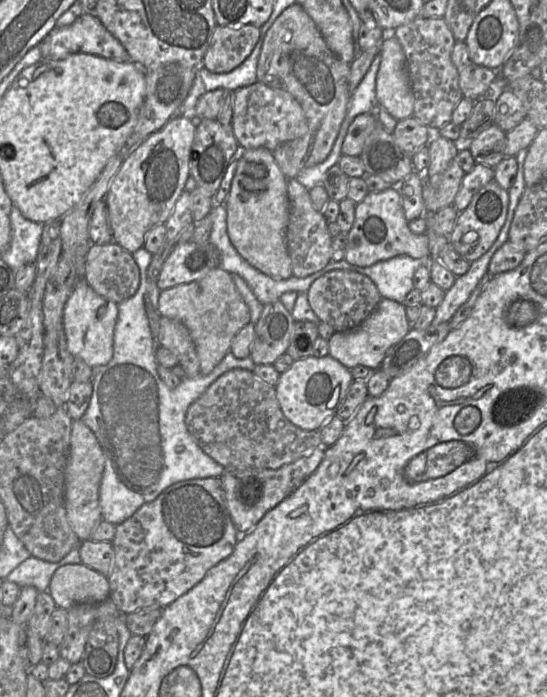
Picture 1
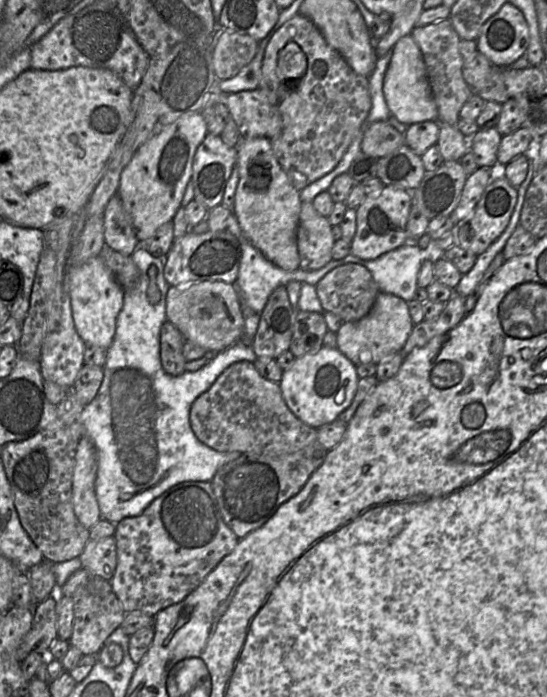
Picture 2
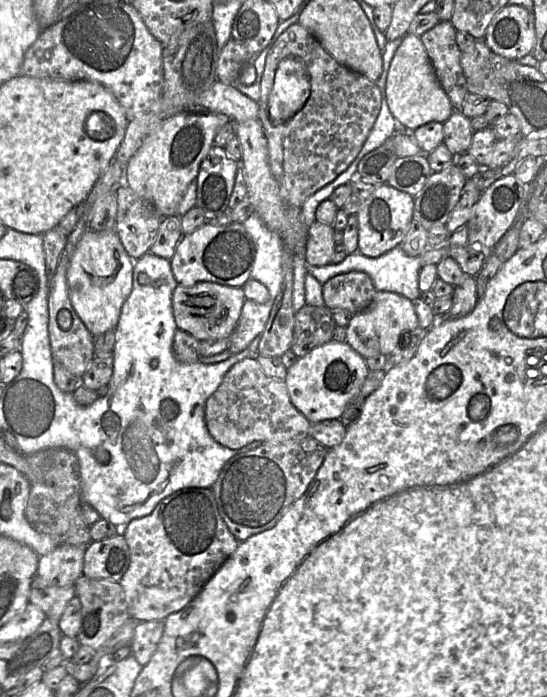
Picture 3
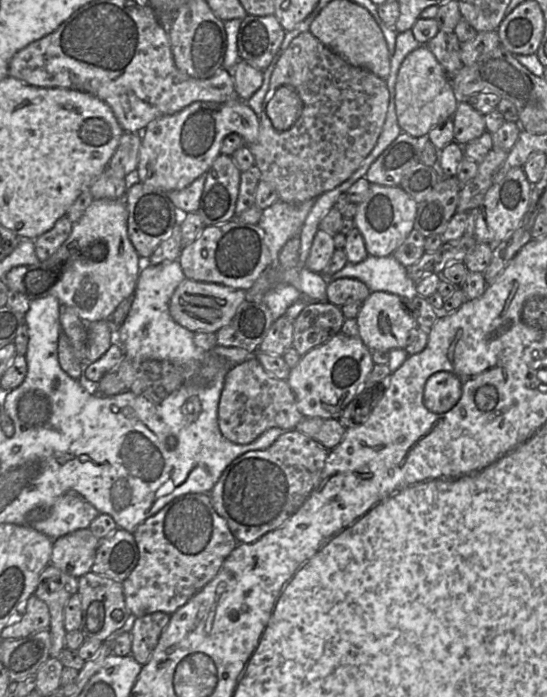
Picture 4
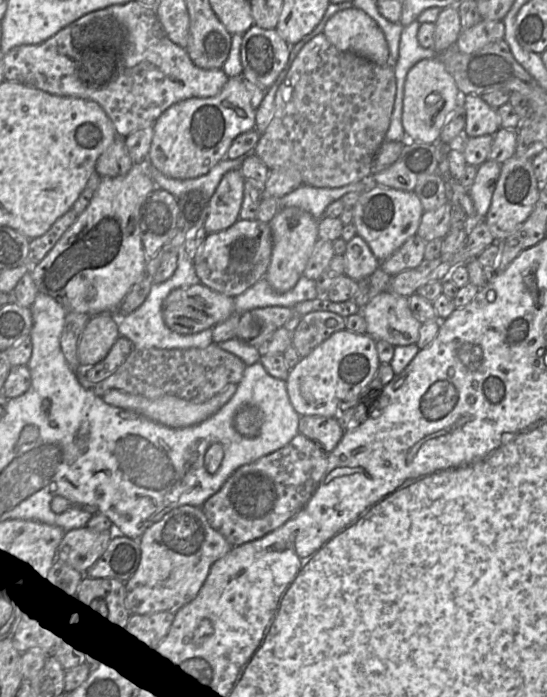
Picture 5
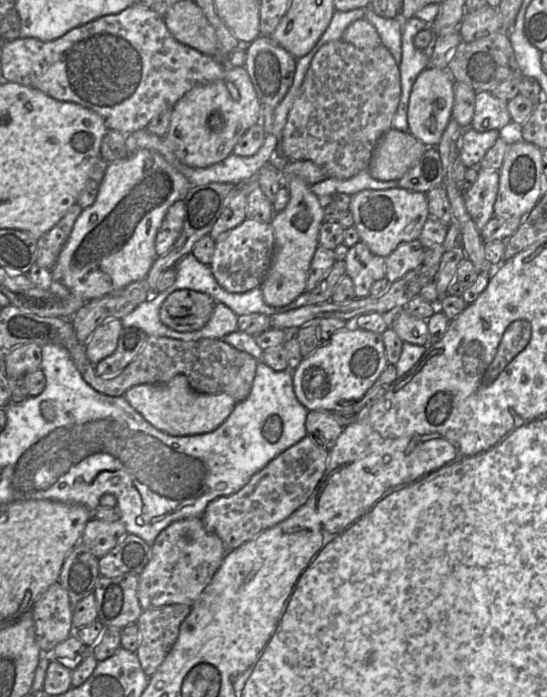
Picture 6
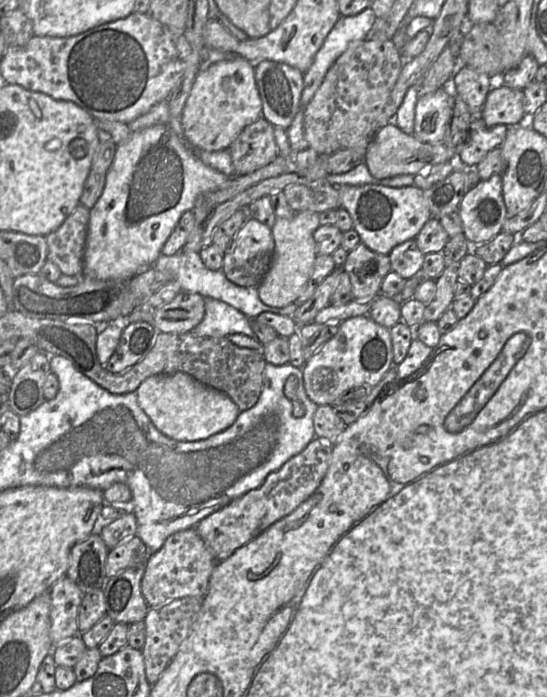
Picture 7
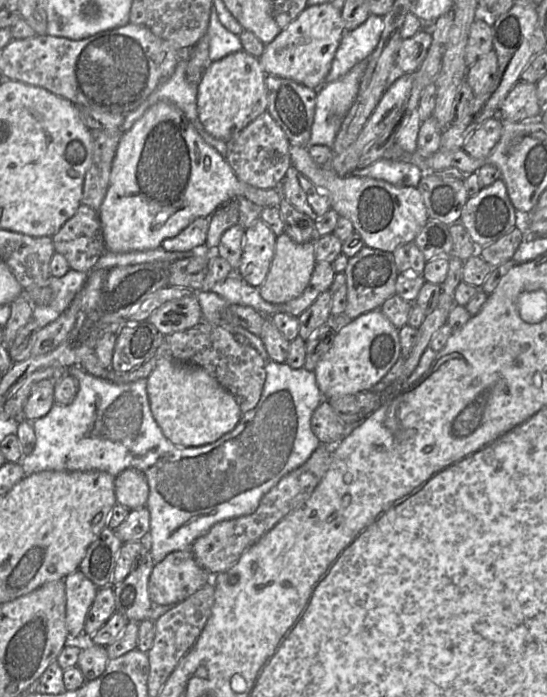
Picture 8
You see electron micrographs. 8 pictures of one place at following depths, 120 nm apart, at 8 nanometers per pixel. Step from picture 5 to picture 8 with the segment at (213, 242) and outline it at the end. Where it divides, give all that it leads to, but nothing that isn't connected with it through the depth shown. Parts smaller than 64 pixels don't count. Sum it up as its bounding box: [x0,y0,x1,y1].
[237,220,276,288]

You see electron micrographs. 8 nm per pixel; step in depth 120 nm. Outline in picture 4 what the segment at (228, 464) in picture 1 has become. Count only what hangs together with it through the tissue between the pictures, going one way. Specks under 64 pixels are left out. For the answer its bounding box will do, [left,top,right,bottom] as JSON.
[218,356,303,444]

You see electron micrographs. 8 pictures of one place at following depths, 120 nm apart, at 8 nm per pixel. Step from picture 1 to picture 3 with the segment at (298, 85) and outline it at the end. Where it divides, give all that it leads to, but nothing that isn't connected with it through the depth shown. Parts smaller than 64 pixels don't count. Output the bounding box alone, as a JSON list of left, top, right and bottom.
[258,23,381,208]

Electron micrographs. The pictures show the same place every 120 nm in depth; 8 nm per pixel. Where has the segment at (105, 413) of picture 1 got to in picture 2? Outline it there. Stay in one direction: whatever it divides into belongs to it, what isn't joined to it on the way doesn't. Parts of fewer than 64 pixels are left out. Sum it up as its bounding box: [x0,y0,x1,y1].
[79,266,257,524]

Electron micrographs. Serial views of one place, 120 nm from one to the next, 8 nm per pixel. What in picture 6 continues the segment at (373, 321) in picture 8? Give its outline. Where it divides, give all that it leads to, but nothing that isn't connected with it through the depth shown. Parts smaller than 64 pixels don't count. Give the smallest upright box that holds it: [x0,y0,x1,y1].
[293,324,388,411]

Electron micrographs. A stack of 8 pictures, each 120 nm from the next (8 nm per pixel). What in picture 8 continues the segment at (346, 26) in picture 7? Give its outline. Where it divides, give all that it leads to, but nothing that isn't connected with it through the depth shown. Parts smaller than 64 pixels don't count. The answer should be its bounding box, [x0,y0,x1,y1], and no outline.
[325,14,383,83]

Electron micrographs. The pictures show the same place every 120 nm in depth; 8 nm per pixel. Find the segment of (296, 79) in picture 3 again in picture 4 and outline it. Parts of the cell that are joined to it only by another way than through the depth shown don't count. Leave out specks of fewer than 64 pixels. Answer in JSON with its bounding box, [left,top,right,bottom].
[266,86,303,131]

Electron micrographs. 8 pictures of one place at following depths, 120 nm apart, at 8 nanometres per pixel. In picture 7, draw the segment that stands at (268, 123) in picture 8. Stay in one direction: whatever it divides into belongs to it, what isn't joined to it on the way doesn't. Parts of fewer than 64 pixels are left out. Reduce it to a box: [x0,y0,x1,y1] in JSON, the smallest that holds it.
[227,117,279,176]

